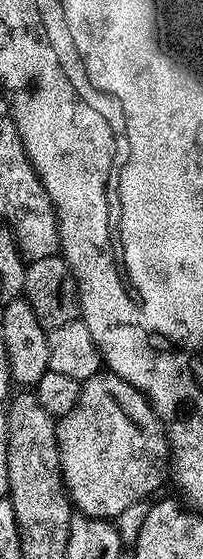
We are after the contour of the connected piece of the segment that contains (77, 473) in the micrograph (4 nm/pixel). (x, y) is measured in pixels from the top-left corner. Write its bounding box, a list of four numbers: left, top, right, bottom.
[56,371,172,519]

